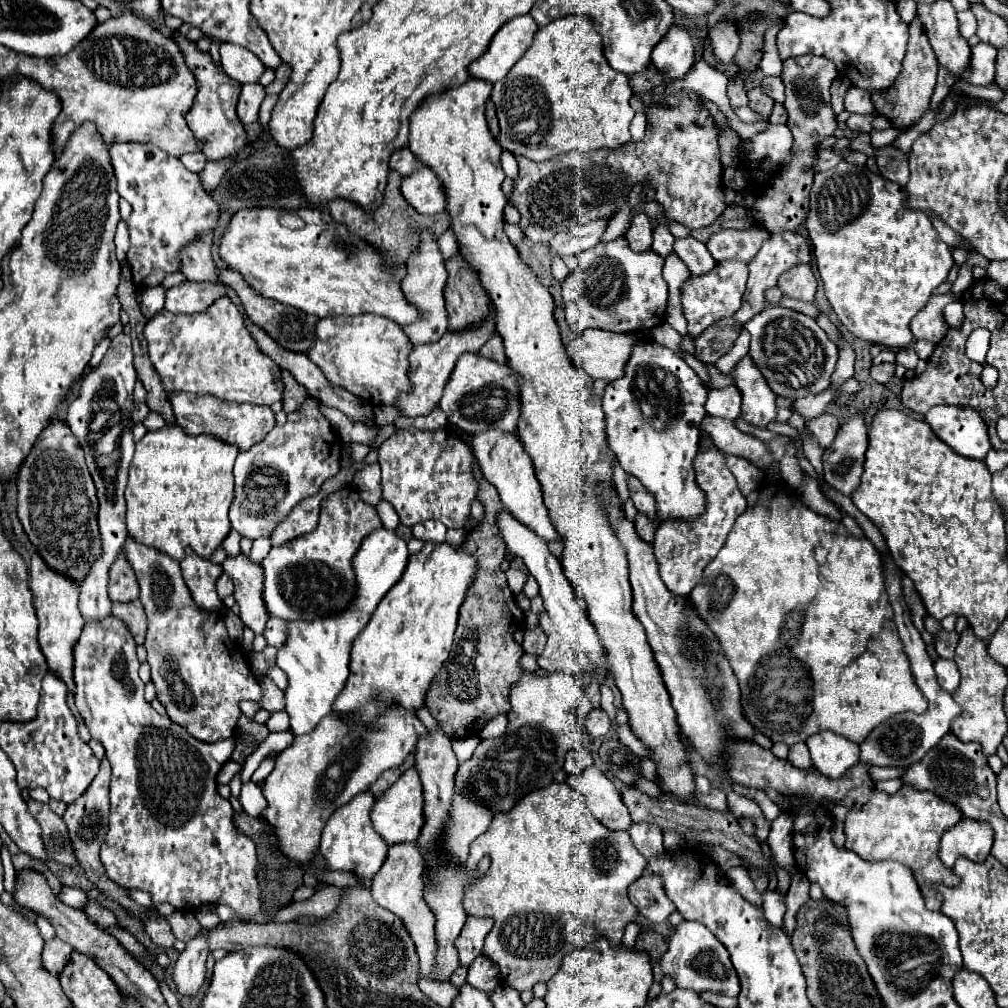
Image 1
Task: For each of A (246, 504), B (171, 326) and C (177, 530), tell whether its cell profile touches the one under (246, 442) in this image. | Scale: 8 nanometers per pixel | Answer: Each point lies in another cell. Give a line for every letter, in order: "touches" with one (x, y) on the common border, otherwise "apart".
A: touches (259, 442)
B: touches (218, 397)
C: touches (208, 435)

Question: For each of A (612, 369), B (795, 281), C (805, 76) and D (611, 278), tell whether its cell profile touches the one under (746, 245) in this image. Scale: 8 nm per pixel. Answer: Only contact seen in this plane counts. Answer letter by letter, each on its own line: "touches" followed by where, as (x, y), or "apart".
A: apart
B: apart
C: touches (763, 227)
D: apart

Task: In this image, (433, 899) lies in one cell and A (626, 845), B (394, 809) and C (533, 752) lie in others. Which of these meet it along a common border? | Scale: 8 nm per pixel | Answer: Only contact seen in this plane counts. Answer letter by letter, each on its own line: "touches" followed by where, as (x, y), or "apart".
A: touches (475, 881)
B: touches (423, 801)
C: touches (454, 778)

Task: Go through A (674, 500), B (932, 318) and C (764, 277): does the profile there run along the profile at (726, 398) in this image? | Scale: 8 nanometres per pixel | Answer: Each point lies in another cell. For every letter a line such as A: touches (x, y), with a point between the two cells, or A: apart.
A: touches (704, 402)
B: apart
C: apart

